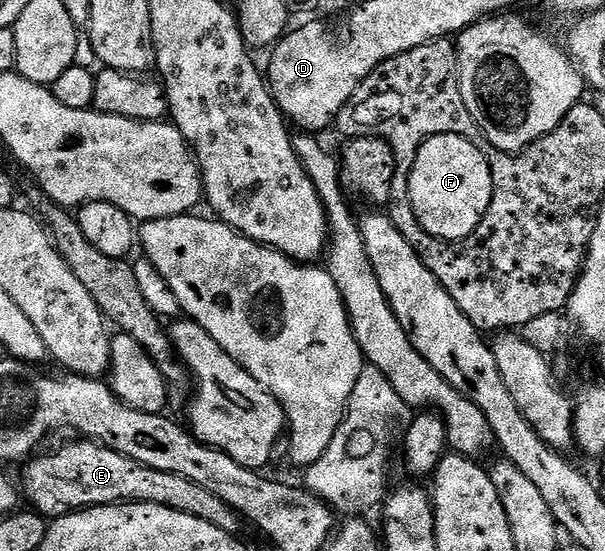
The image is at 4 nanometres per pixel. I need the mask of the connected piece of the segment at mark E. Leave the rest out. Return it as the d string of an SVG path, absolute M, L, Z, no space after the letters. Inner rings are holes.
M77 438L74 441L54 452L42 451L24 465L20 483L24 499L26 496L33 503L30 504L32 511L56 518L83 508L96 508L99 504L158 504L191 514L191 518L203 518L203 522L211 522L224 532L240 533L243 520L239 513L227 506L223 498L215 498L211 490L191 482L191 478L167 474L167 470L151 470L151 466L143 466L143 462L135 462L95 440Z

